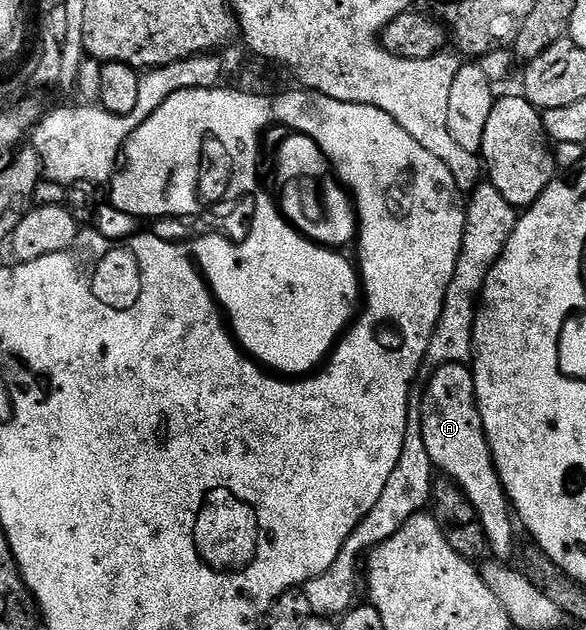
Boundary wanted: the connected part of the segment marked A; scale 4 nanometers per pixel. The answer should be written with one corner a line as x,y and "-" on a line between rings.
457,364
437,366
431,373
432,379
419,399
422,404
422,440
426,440
426,452
430,452
433,467
443,477
451,478
460,486
470,504
474,504
488,537
491,553
497,559
507,559
507,554
512,550
513,519
510,517
508,494
500,482
490,444
486,440
472,371
467,365

